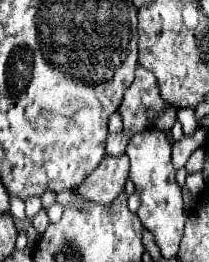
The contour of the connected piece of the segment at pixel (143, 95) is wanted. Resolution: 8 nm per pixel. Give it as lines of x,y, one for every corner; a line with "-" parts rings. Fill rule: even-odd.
137,65
135,81
125,91
125,97
117,111
123,119
123,131
131,137
137,133
143,133
155,123
155,119
167,107
171,105
167,105
167,101
161,99
155,75
149,69
143,69
141,65

